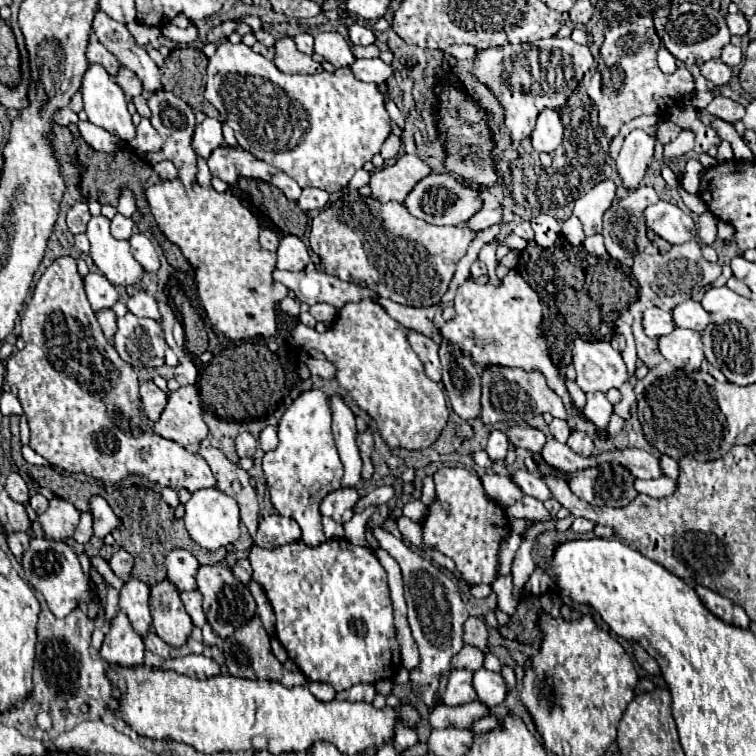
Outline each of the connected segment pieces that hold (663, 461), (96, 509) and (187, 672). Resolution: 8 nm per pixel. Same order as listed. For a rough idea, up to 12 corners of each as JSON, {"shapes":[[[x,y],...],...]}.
{"shapes":[[[667,455],[660,457],[665,476],[678,479],[680,468],[677,461]],[[100,496],[90,500],[94,536],[102,538],[120,520]],[[204,654],[166,660],[160,668],[198,680],[218,676],[220,664]]]}

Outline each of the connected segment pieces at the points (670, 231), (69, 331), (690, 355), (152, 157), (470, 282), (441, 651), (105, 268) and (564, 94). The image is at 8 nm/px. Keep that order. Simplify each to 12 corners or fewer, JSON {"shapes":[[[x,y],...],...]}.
{"shapes":[[[670,202],[648,206],[646,224],[670,244],[696,238],[694,220]],[[74,258],[40,276],[6,382],[30,448],[106,486],[216,486],[154,434]],[[676,328],[658,340],[662,356],[682,370],[704,360],[700,332]],[[168,90],[148,98],[166,140],[148,162],[172,160],[184,186],[196,180],[192,108]],[[510,272],[458,286],[440,328],[480,368],[540,370],[574,408],[540,332],[538,294]],[[382,528],[402,568],[420,650],[412,688],[436,704],[440,677],[464,646],[458,584]],[[112,220],[88,222],[90,256],[112,282],[130,286],[144,268],[126,240],[110,234]],[[572,38],[488,48],[474,74],[512,140],[562,108],[594,58]]]}

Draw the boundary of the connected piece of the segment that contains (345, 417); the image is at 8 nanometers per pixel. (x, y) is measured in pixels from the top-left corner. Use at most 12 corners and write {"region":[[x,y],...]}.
{"region":[[340,394],[330,396],[332,432],[344,462],[344,488],[362,472],[354,414]]}

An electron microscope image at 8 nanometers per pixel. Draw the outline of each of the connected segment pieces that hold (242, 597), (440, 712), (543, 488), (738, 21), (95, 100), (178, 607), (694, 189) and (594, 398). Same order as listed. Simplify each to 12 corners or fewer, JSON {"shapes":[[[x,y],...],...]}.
{"shapes":[[[226,564],[198,568],[212,630],[226,638],[256,602]],[[480,700],[464,706],[440,704],[430,722],[440,728],[472,728],[488,716]],[[526,468],[512,472],[524,494],[544,502],[550,498],[540,476]],[[728,14],[726,22],[732,34],[748,34],[748,18],[744,14]],[[88,66],[80,92],[92,124],[134,138],[126,96],[104,66]],[[170,580],[150,588],[154,632],[182,646],[194,624]],[[690,158],[682,170],[682,188],[698,194],[702,164]],[[604,392],[586,394],[584,416],[606,428],[612,404]]]}

